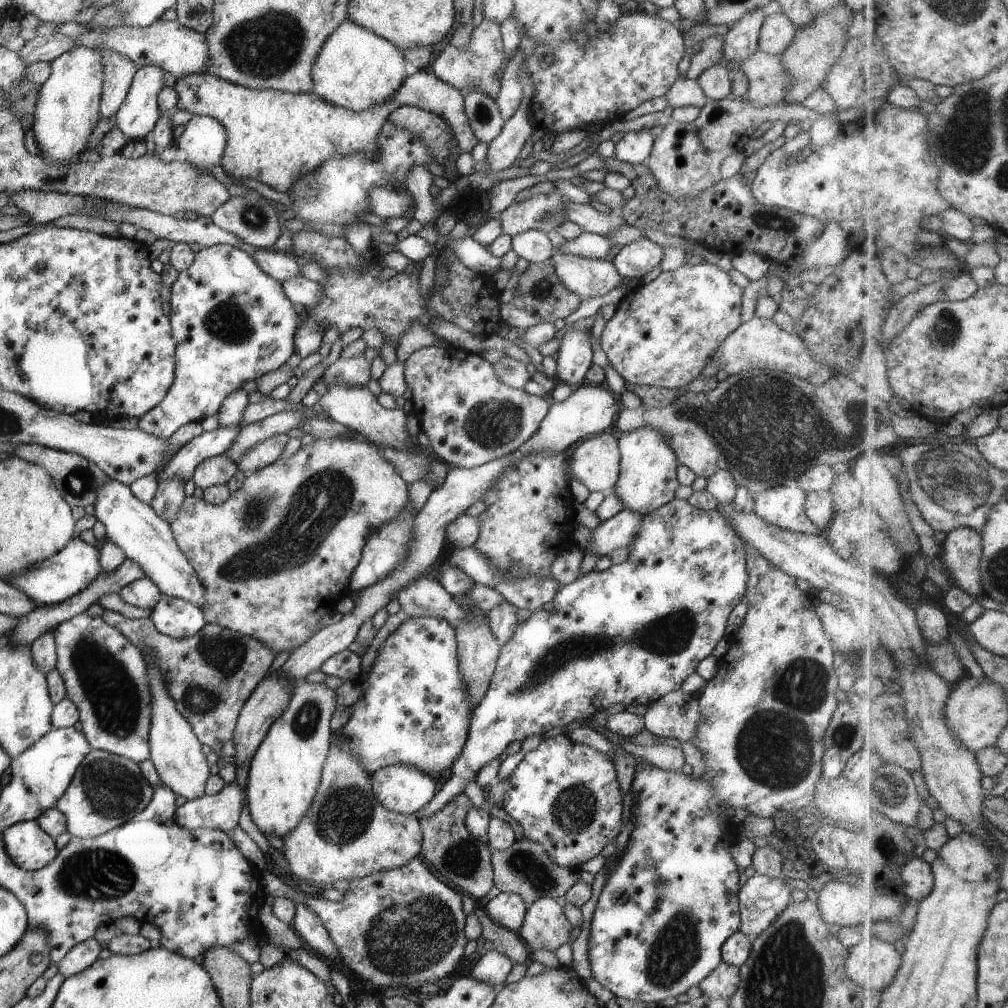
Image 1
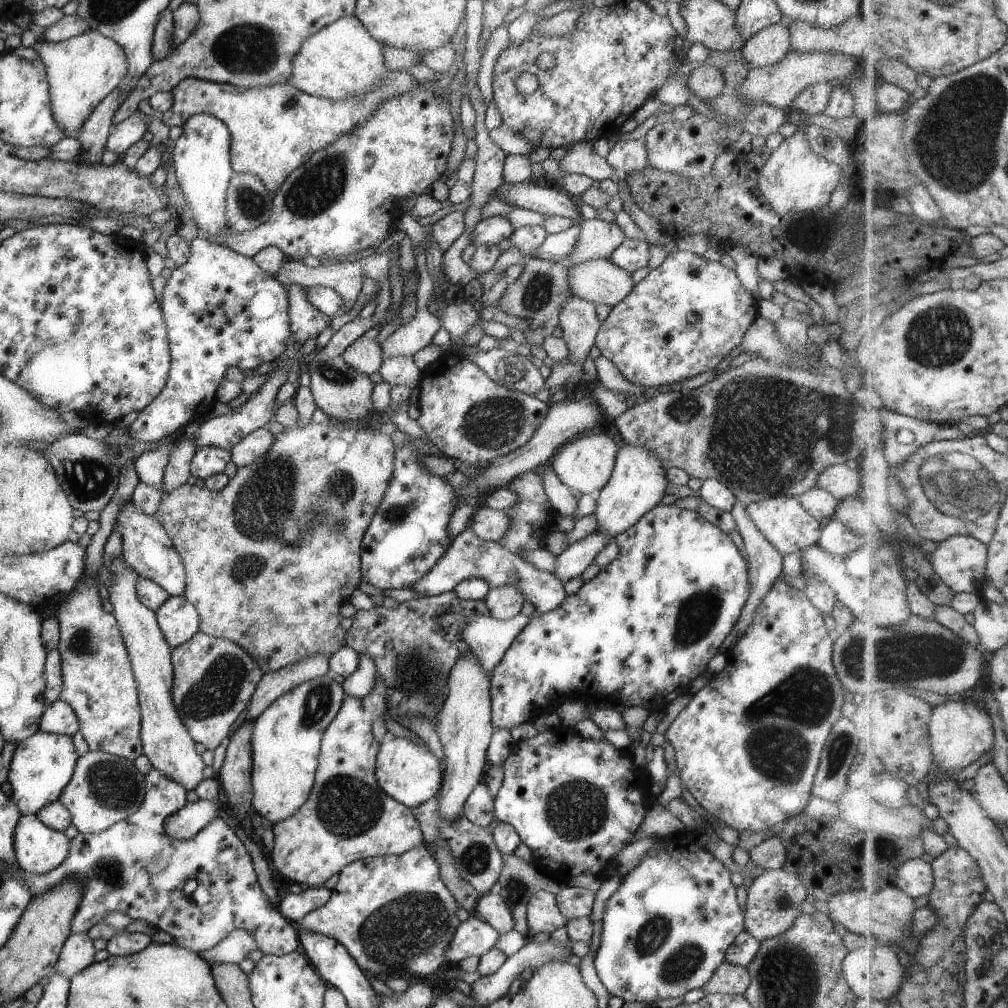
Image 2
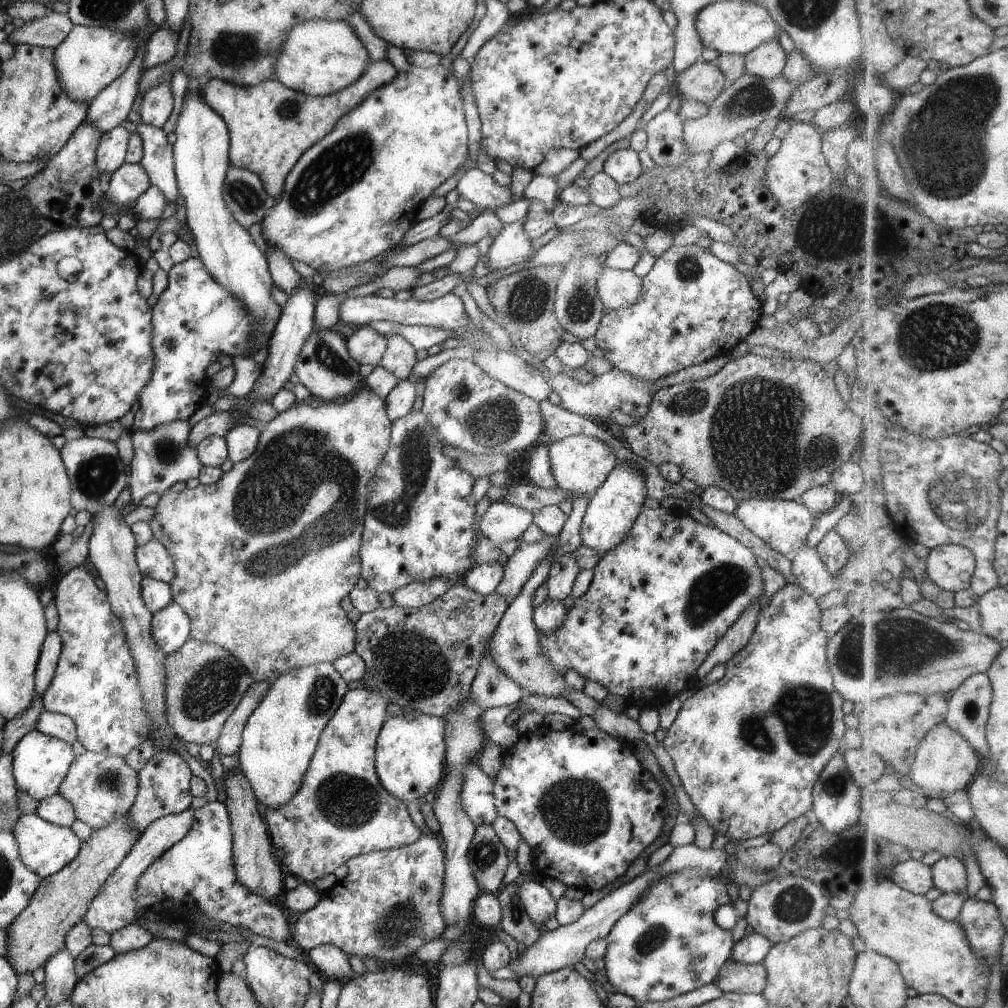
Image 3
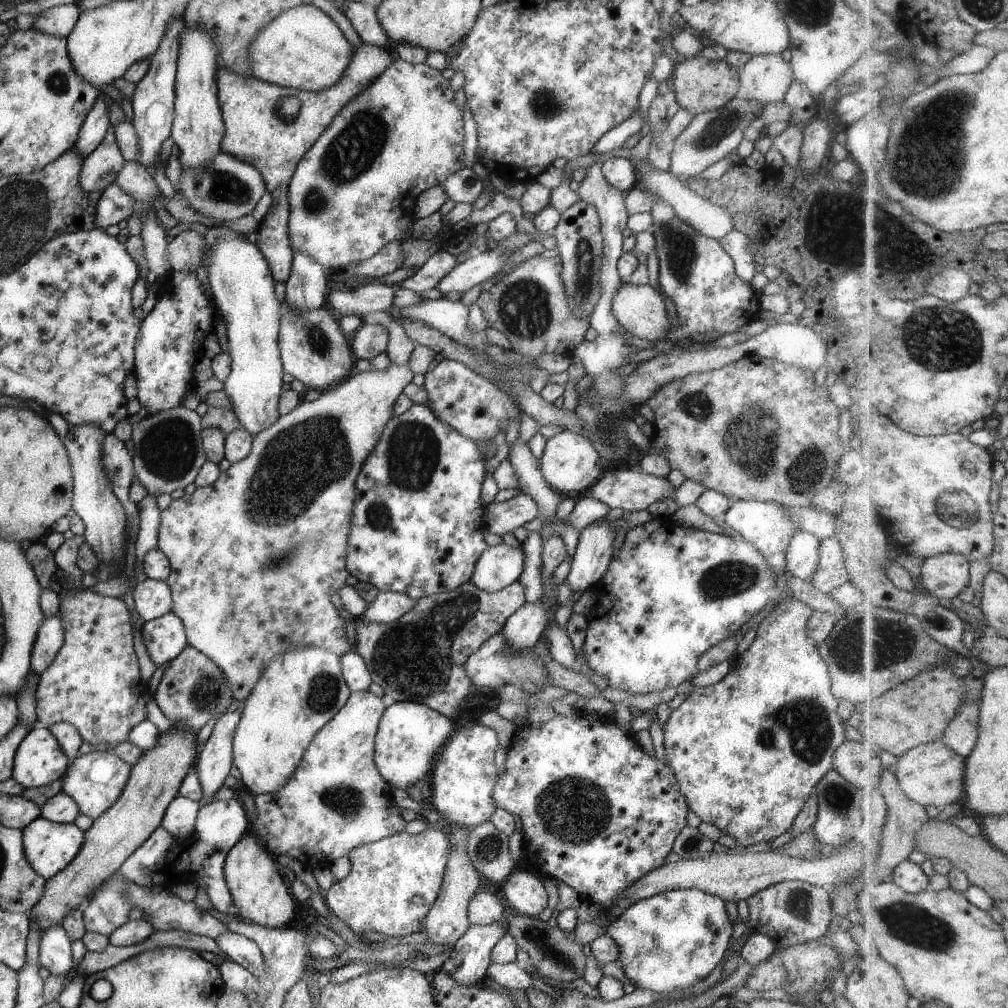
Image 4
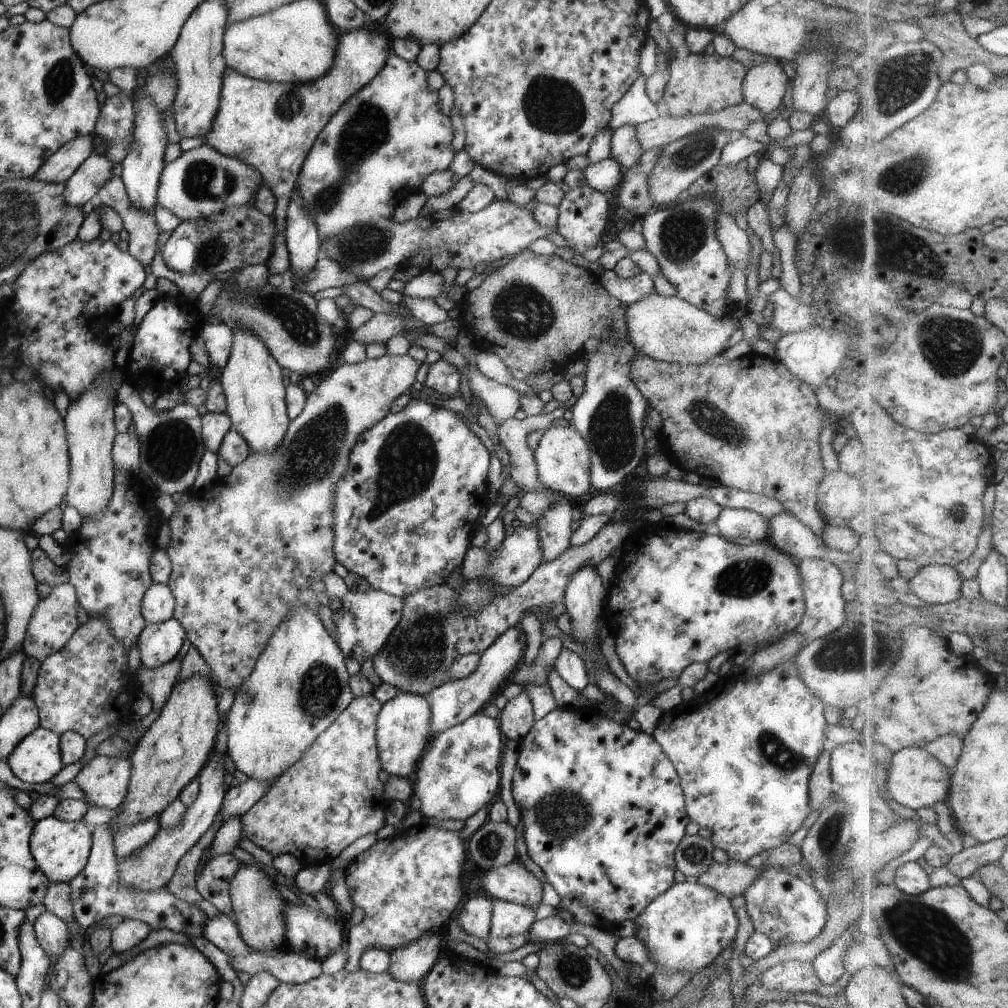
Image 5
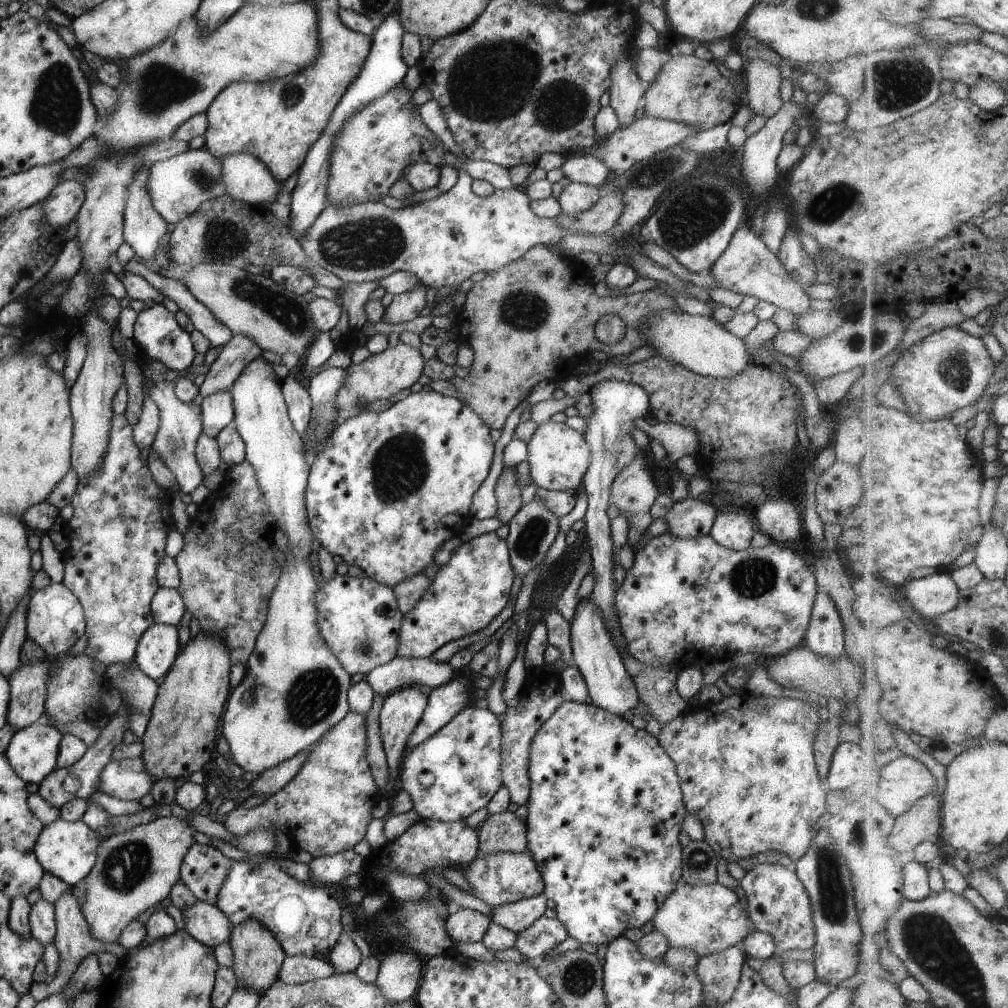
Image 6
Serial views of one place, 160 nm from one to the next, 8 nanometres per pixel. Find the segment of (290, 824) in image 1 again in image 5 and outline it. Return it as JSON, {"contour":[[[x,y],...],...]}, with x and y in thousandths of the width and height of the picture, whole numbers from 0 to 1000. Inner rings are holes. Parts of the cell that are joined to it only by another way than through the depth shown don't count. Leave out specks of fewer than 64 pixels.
{"contour":[[[297,600],[288,606],[287,613],[282,614],[276,619],[276,622],[269,628],[263,643],[259,649],[254,653],[249,669],[237,680],[235,686],[232,687],[232,691],[227,704],[224,706],[223,714],[225,715],[225,734],[224,746],[231,756],[233,763],[241,766],[246,773],[251,773],[259,777],[260,775],[273,774],[283,766],[297,751],[300,746],[307,742],[310,734],[317,727],[320,726],[332,714],[332,711],[348,696],[351,691],[345,680],[346,669],[342,664],[341,649],[333,641],[333,637],[324,629],[318,615],[314,608],[312,608],[308,603],[303,600]]]}

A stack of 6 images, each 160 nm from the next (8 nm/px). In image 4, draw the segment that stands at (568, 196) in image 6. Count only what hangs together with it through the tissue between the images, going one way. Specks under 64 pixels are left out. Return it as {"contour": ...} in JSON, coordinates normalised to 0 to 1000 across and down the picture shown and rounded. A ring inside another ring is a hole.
{"contour":[[[572,199],[559,210],[548,226],[557,259],[556,277],[565,311],[570,315],[582,316],[595,295],[593,272],[597,263],[597,234],[595,220],[590,207],[580,199]]]}

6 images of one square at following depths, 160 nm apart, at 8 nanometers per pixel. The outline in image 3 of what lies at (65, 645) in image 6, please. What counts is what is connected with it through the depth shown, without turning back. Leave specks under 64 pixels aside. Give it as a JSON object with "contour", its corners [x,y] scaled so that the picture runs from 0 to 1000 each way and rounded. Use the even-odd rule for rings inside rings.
{"contour":[[[56,626],[48,627],[45,630],[34,665],[34,686],[40,692],[54,670],[61,640],[59,628]]]}

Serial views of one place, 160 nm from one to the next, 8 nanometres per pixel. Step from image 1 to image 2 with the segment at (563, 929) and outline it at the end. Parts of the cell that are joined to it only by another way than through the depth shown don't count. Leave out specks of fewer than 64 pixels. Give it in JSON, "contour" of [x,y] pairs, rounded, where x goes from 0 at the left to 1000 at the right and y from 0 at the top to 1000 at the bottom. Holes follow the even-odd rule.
{"contour":[[[537,883],[525,890],[522,897],[522,914],[525,930],[532,925],[546,927],[562,917],[563,912],[555,905],[551,886]]]}

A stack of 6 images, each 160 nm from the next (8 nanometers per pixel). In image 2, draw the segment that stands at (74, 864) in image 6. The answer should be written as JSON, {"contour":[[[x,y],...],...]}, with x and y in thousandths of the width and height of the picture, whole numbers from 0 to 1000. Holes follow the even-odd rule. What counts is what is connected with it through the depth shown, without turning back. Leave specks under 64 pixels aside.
{"contour":[[[21,809],[14,821],[14,854],[26,866],[49,865],[66,847],[68,832],[47,821],[37,809]]]}

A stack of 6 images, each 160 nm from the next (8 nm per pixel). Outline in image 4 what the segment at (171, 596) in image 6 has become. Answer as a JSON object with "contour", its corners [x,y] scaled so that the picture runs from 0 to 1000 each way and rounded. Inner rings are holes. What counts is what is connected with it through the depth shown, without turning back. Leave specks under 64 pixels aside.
{"contour":[[[143,573],[134,580],[130,591],[134,609],[143,616],[170,606],[170,588],[164,576]]]}

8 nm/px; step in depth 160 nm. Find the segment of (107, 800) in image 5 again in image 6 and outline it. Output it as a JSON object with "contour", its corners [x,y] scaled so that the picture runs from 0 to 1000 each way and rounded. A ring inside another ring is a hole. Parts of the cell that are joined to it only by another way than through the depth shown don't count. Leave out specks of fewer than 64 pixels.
{"contour":[[[138,751],[108,754],[98,767],[97,784],[118,794],[137,794],[152,779]]]}

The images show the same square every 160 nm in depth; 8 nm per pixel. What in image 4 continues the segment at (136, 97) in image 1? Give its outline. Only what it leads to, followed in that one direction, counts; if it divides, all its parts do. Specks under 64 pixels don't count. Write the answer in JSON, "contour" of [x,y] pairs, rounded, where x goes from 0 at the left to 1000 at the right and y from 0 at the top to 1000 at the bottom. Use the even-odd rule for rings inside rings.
{"contour":[[[108,126],[99,142],[81,159],[77,182],[83,191],[101,188],[113,181],[123,164],[113,129]]]}

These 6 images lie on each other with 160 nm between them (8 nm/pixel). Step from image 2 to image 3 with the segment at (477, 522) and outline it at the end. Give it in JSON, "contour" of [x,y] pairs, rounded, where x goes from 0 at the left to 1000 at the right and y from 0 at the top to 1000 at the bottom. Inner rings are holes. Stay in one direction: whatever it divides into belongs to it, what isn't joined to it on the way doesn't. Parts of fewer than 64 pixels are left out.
{"contour":[[[499,497],[488,498],[474,518],[474,526],[491,541],[516,535],[518,528],[528,519],[529,508]]]}

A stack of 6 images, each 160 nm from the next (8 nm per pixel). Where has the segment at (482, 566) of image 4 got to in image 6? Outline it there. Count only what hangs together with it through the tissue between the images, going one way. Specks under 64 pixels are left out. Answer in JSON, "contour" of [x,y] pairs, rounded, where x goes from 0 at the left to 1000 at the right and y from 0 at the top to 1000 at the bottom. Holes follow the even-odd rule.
{"contour":[[[531,494],[524,500],[521,500],[521,502],[517,502],[506,514],[503,521],[504,531],[501,538],[510,571],[515,571],[518,575],[527,563],[537,558],[545,542],[547,542],[551,530],[553,530],[553,516],[554,514]]]}

